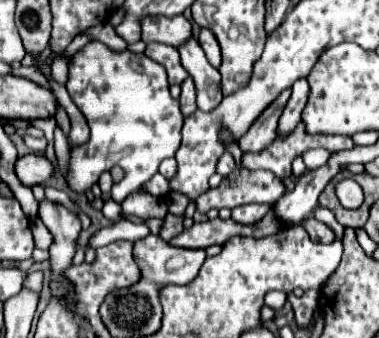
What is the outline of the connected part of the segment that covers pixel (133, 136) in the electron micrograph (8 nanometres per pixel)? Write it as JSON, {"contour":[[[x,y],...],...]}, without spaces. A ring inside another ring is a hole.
{"contour":[[[88,42],[72,56],[66,90],[90,126],[90,140],[70,150],[68,172],[64,176],[68,188],[76,194],[86,194],[98,184],[102,172],[120,166],[126,176],[120,184],[112,186],[111,198],[116,202],[140,190],[146,180],[144,190],[148,194],[166,196],[168,180],[162,176],[156,178],[154,174],[158,172],[158,164],[174,156],[180,148],[184,118],[178,100],[168,92],[164,66],[148,60],[144,54],[134,54],[130,50],[112,52],[102,42]]]}

